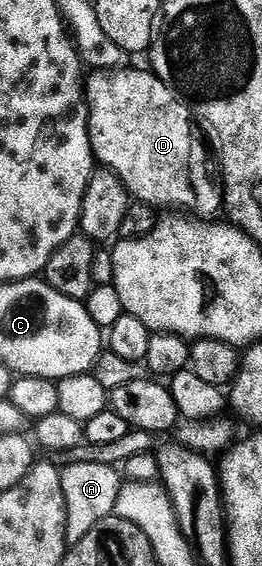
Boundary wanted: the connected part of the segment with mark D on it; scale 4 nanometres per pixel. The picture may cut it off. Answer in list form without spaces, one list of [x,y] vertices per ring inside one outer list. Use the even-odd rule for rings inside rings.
[[[130,68],[94,71],[85,78],[84,96],[86,106],[90,108],[90,146],[97,164],[111,169],[135,202],[149,207],[171,205],[174,208],[171,210],[198,219],[217,218],[214,216],[218,209],[220,213],[224,201],[219,186],[210,185],[210,169],[206,166],[208,149],[191,110],[153,72]]]

